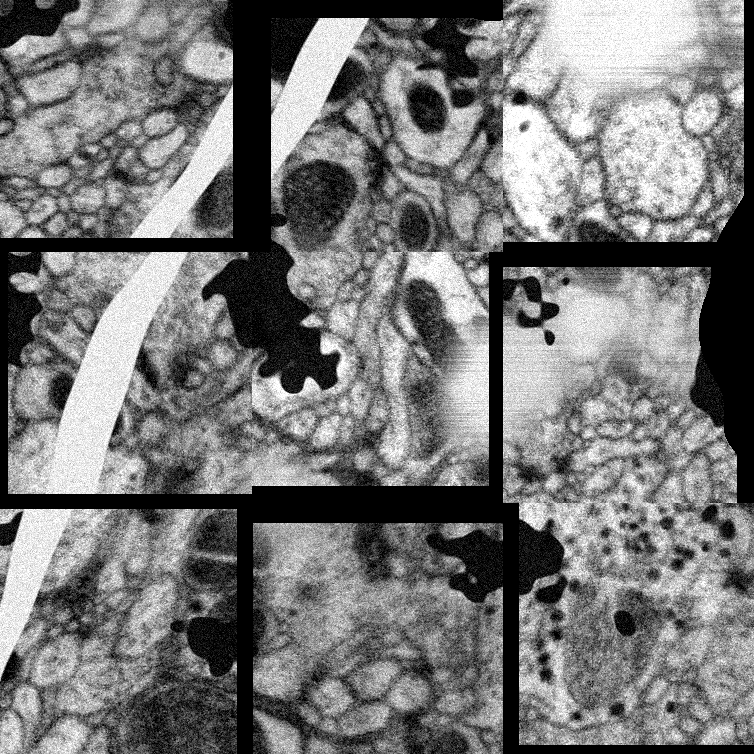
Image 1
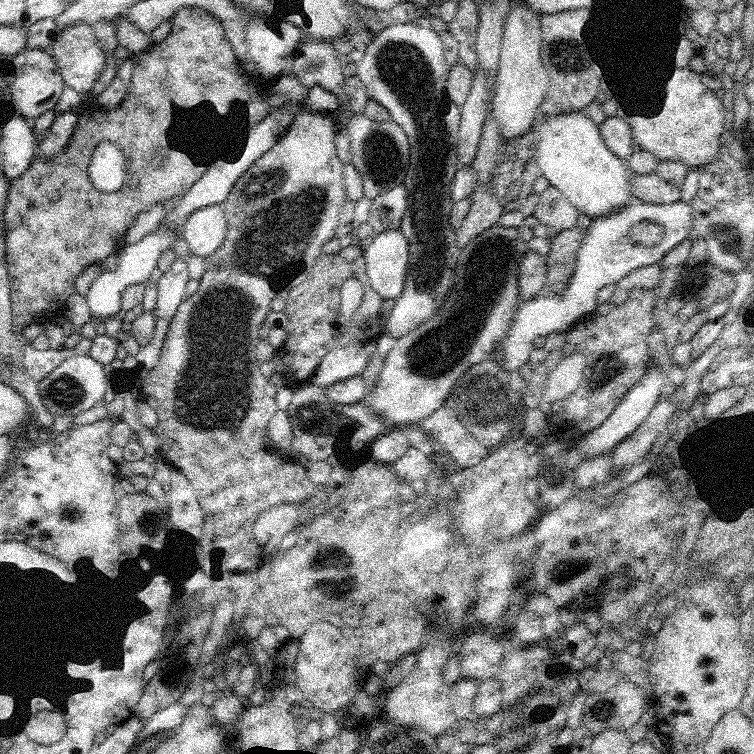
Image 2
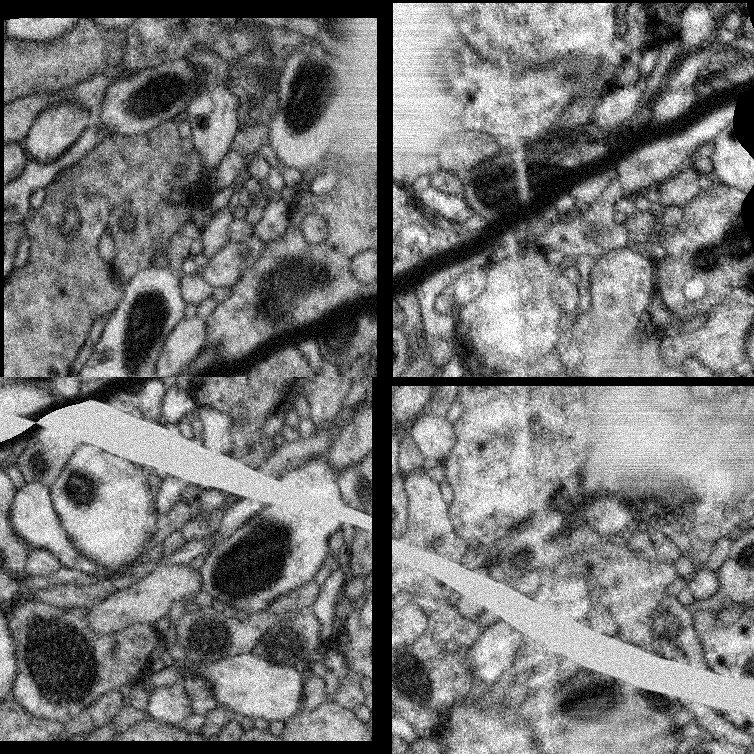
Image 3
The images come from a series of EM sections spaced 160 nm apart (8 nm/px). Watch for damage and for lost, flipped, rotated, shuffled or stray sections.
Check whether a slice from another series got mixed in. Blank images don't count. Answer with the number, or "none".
none

